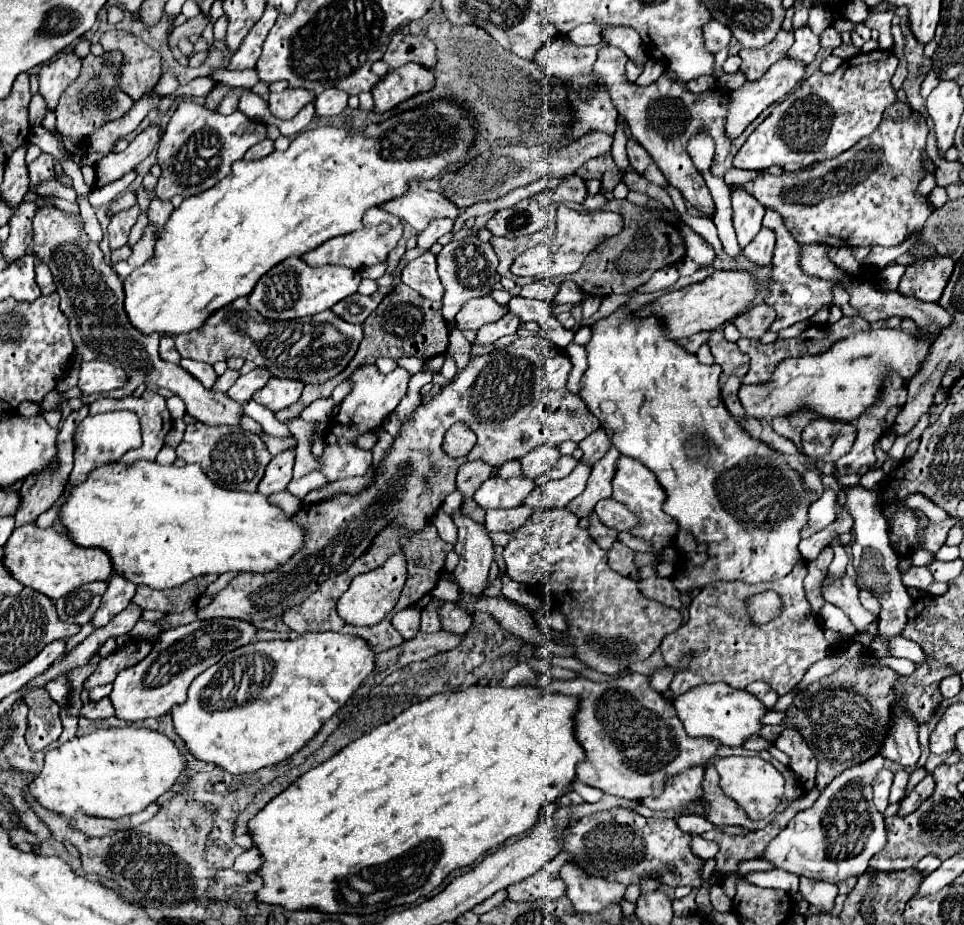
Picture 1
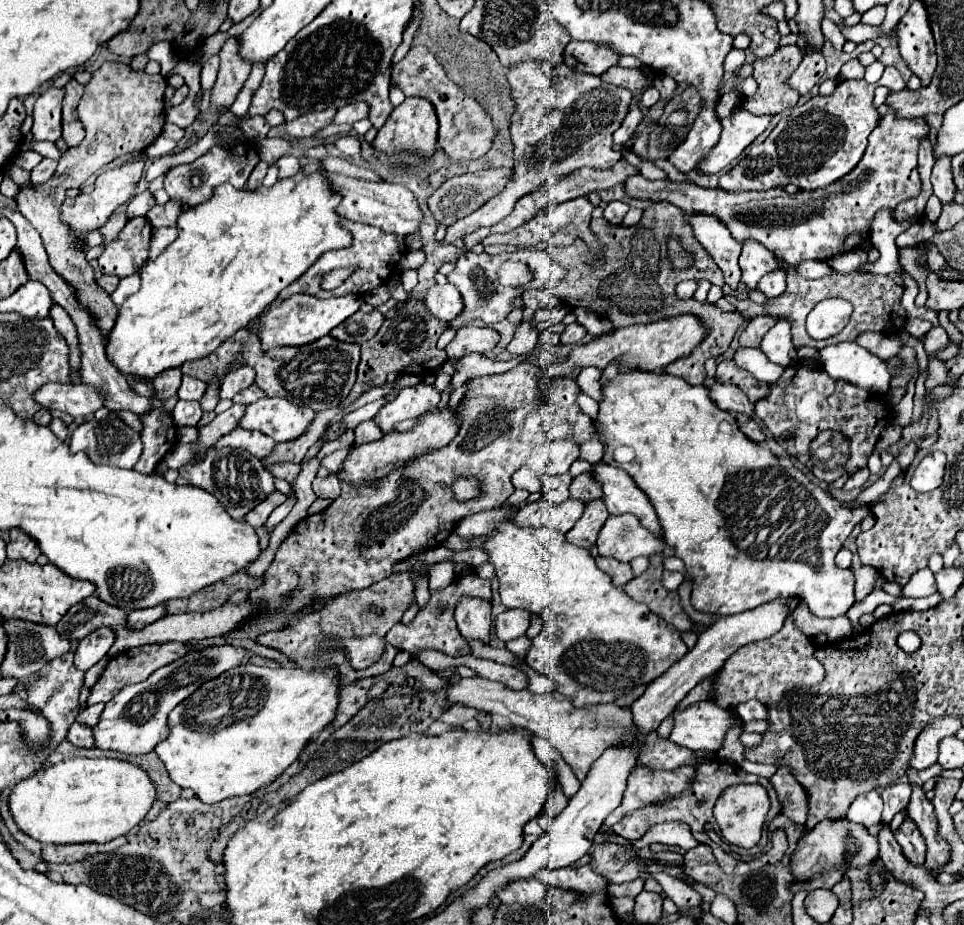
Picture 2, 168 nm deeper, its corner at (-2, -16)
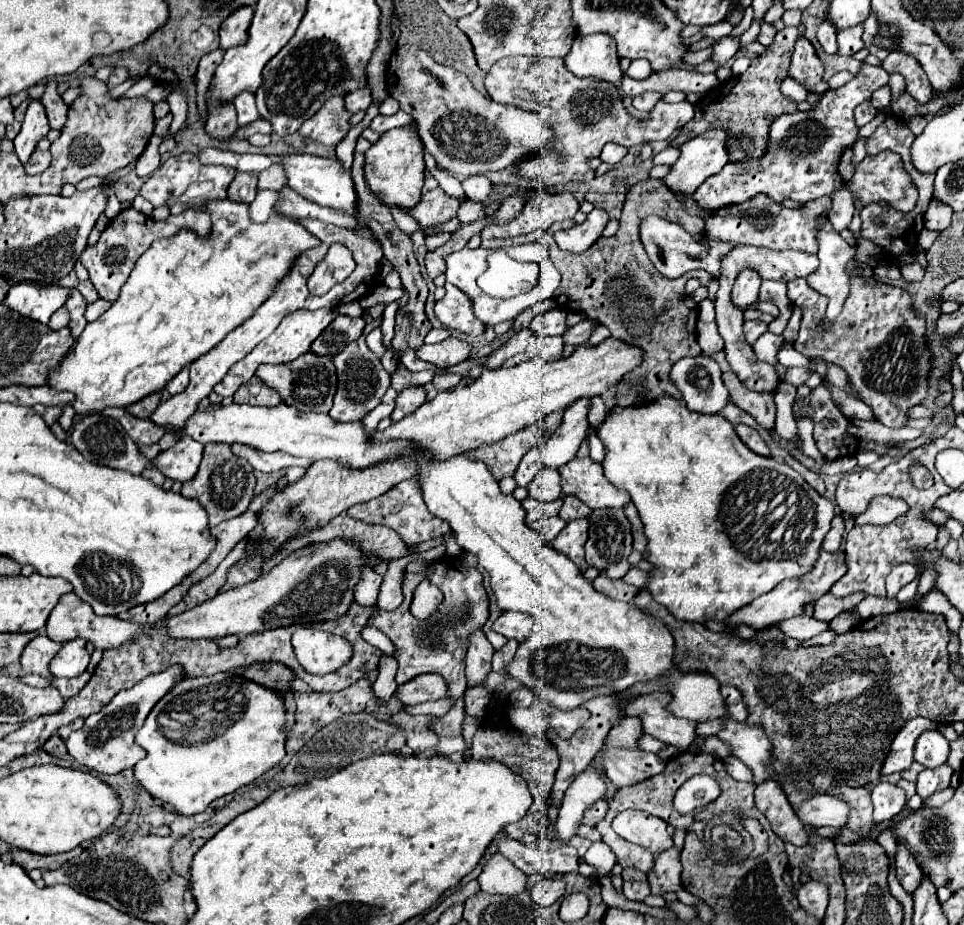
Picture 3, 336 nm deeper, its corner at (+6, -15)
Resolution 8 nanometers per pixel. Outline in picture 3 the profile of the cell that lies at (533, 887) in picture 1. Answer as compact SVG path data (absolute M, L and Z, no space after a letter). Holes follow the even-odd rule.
M499 853L491 855L477 881L481 891L495 895L519 895L527 889L527 875Z

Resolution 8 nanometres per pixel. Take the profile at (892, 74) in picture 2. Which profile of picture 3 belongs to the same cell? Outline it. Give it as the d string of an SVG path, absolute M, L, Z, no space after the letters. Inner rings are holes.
M865 65L855 75L853 81L845 83L839 89L825 91L817 105L809 111L795 111L781 115L771 123L769 143L765 155L759 163L749 163L743 159L739 163L727 163L717 175L707 177L703 185L697 187L693 199L705 209L705 213L743 203L757 193L771 195L777 203L783 199L793 199L797 203L807 203L823 195L831 195L851 181L855 173L853 163L853 145L859 135L853 111L865 99L871 99L871 93L889 83L889 73L879 65Z

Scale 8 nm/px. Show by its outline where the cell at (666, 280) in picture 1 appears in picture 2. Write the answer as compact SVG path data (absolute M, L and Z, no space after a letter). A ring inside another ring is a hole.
M685 280L685 282L677 284L677 296L683 298L683 300L693 298L695 290L697 290L697 280Z

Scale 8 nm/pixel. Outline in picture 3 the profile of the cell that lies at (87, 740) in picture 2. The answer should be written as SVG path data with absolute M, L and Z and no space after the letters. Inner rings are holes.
M53 735L51 739L47 739L47 743L43 745L43 749L45 749L47 753L53 753L53 755L57 755L57 757L63 757L63 759L67 759L67 761L73 761L73 757L67 753L65 741L63 741L59 735Z

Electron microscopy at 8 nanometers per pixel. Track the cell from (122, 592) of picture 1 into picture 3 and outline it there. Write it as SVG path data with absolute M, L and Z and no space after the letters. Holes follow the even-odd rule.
M85 639L67 641L51 661L51 673L55 677L79 677L91 659L95 647Z

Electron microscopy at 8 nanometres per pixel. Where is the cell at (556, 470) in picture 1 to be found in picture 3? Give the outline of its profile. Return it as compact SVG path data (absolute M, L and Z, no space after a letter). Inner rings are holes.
M541 469L527 487L528 496L537 501L555 501L561 497L561 475L557 469Z

